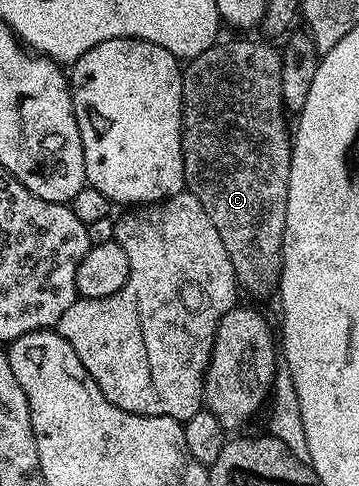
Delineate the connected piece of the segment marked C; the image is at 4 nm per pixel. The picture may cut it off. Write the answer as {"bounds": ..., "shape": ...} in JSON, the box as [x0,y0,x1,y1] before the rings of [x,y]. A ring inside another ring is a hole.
{"bounds":[182,40,292,297],"shape":[[[219,40],[208,51],[189,58],[182,71],[182,162],[184,163],[184,179],[186,189],[196,199],[200,199],[200,207],[212,219],[212,227],[220,231],[220,240],[224,242],[224,251],[228,251],[228,259],[232,259],[234,274],[238,276],[238,284],[254,297],[274,297],[278,291],[278,281],[282,277],[282,244],[286,234],[286,212],[288,211],[288,179],[290,178],[290,150],[292,148],[292,129],[286,126],[288,114],[284,95],[280,91],[280,71],[282,55],[276,48],[265,45],[262,41],[225,41]]]}

